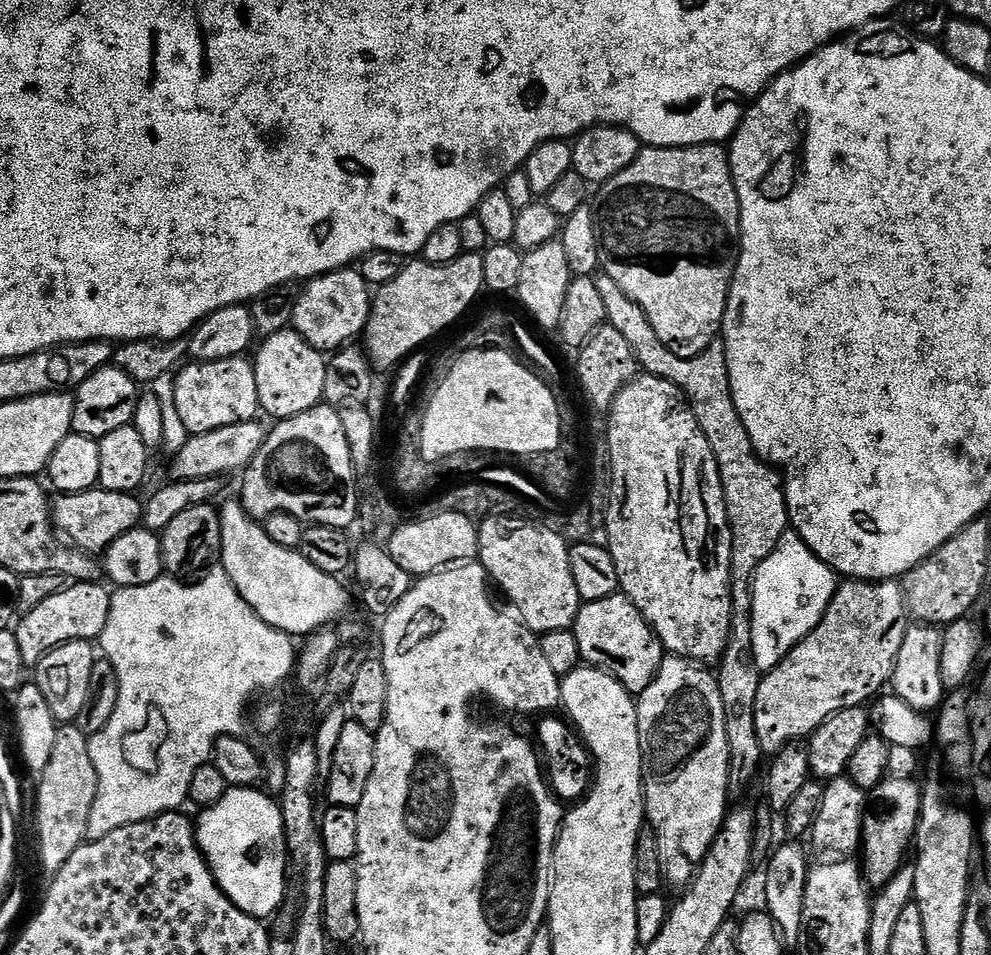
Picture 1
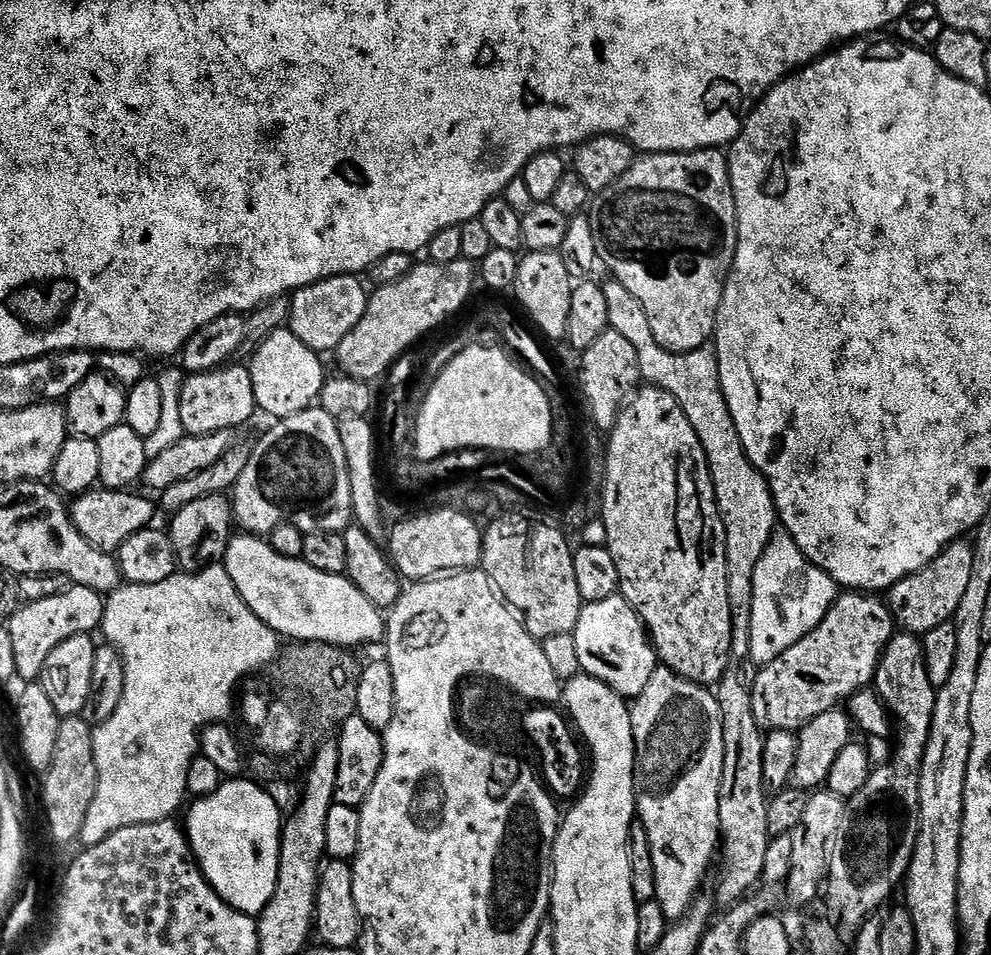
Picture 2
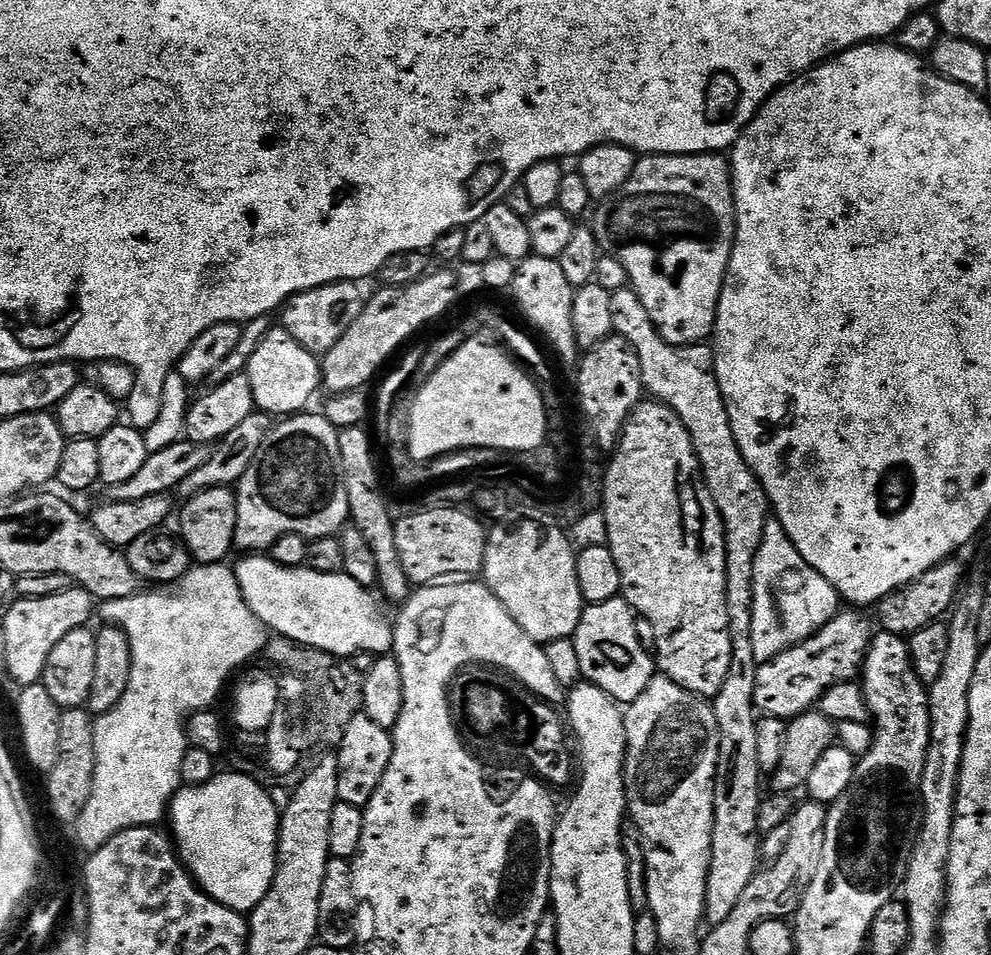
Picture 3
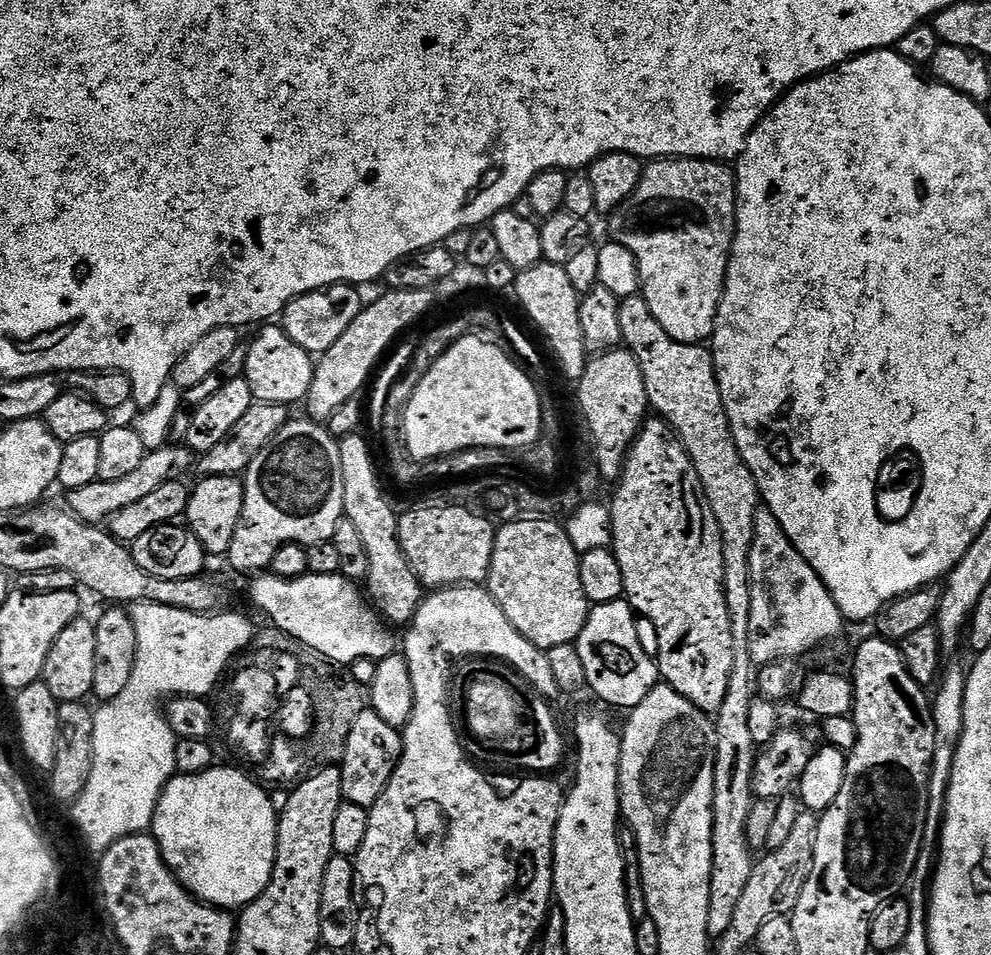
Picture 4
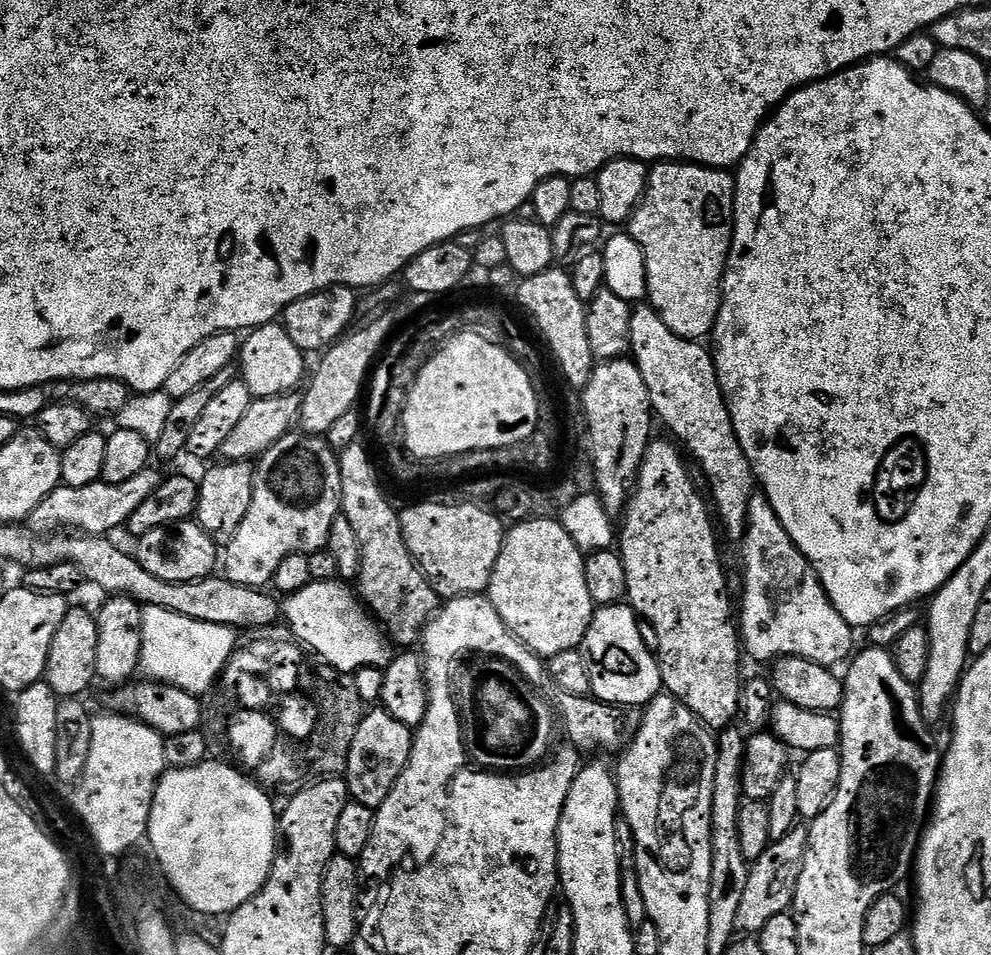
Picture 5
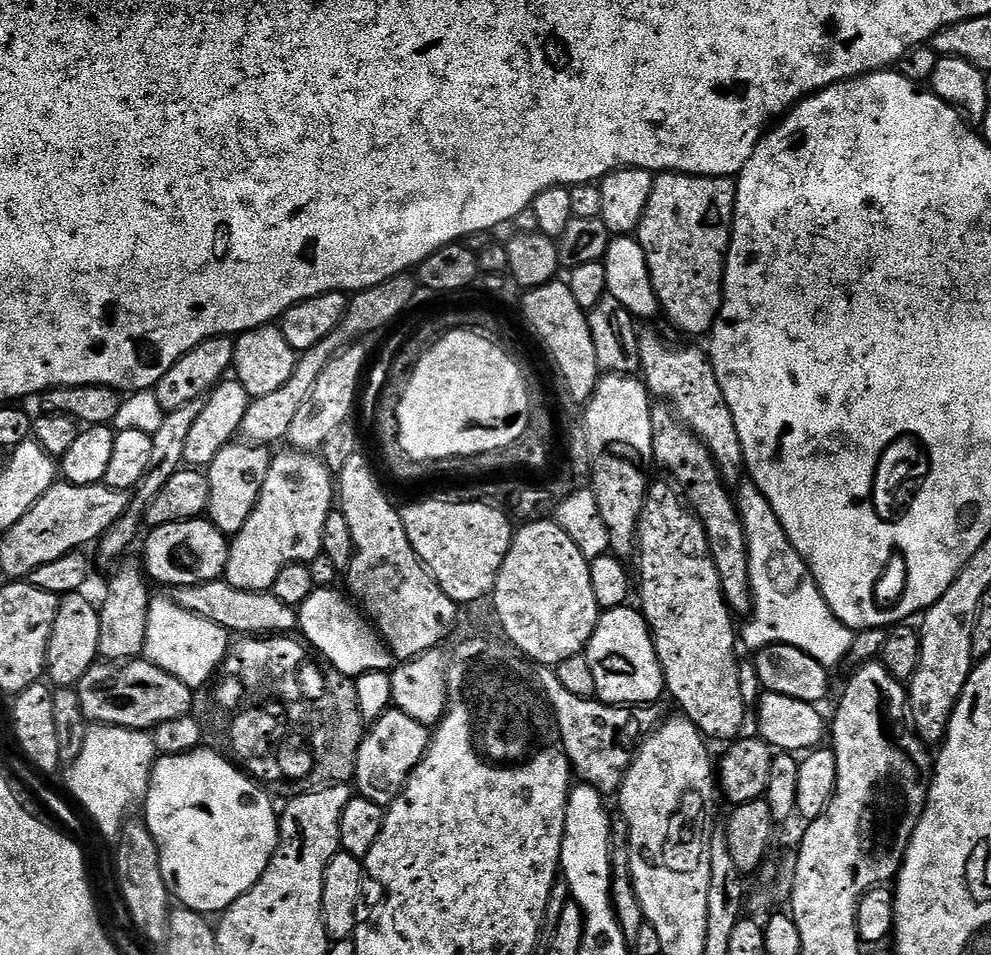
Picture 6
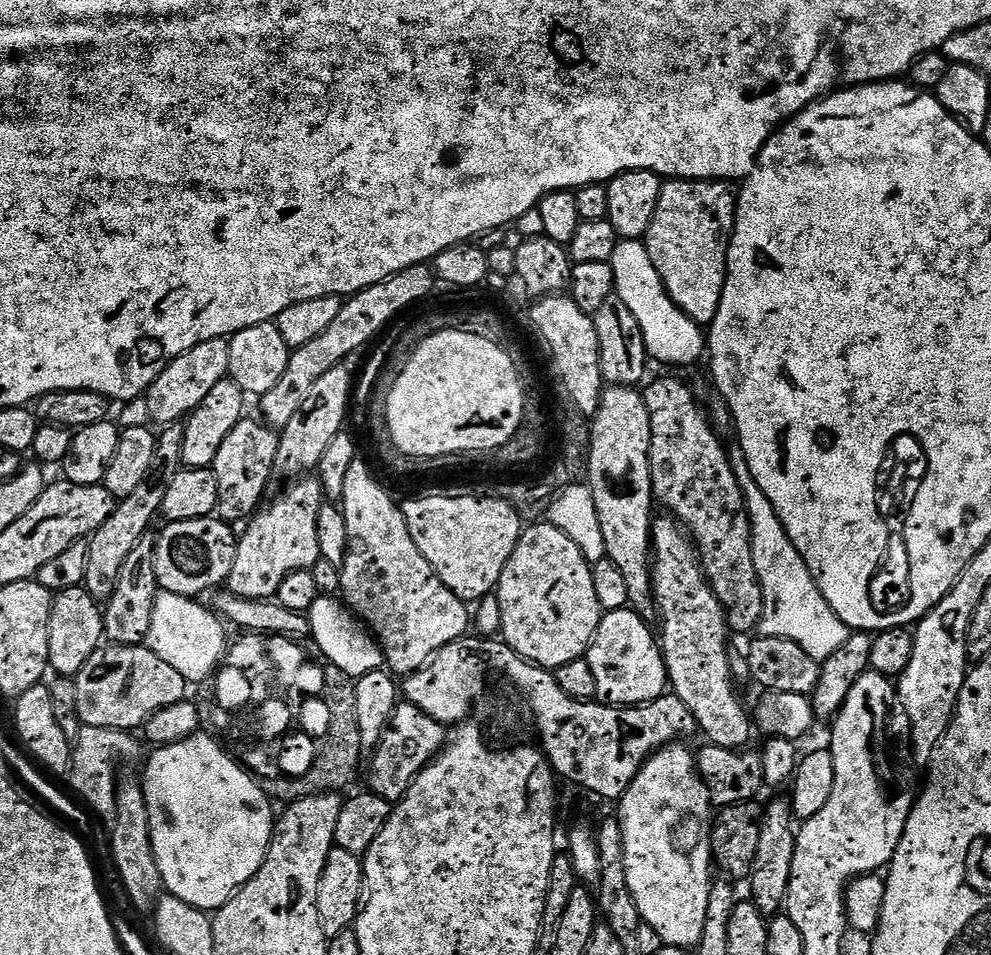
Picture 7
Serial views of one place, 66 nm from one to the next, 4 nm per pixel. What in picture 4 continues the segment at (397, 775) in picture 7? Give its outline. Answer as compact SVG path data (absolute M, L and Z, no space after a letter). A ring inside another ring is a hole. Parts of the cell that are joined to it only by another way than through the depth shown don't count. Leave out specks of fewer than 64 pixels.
M365 706L362 714L354 718L354 726L350 726L350 738L346 738L344 757L338 765L342 774L343 799L354 806L371 810L378 802L382 790L386 790L403 749L404 737L401 729L386 726L386 721L378 718L371 706Z

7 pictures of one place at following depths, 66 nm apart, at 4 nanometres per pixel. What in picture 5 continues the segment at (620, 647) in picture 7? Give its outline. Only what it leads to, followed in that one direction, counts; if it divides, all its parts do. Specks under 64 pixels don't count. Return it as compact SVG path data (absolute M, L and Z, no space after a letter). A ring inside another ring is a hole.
M627 603L605 604L592 613L582 651L590 670L592 696L604 704L647 706L661 695L660 661L640 633L641 621Z

